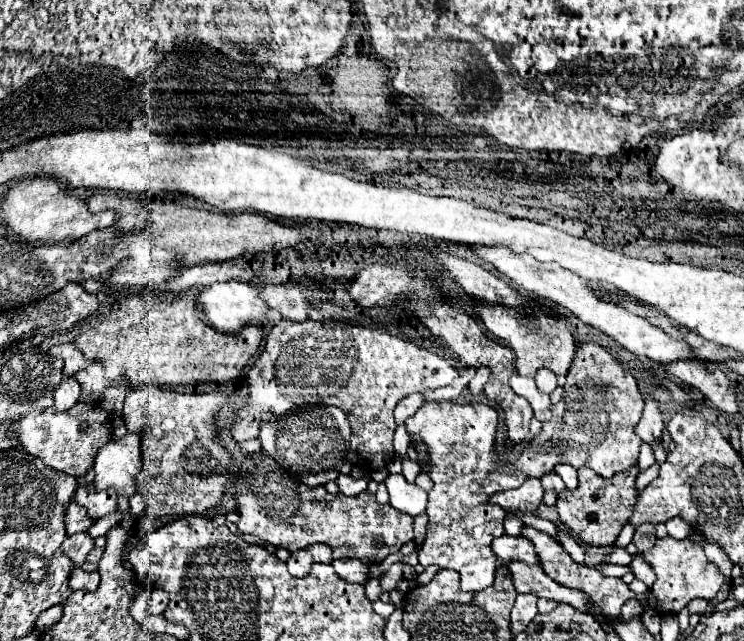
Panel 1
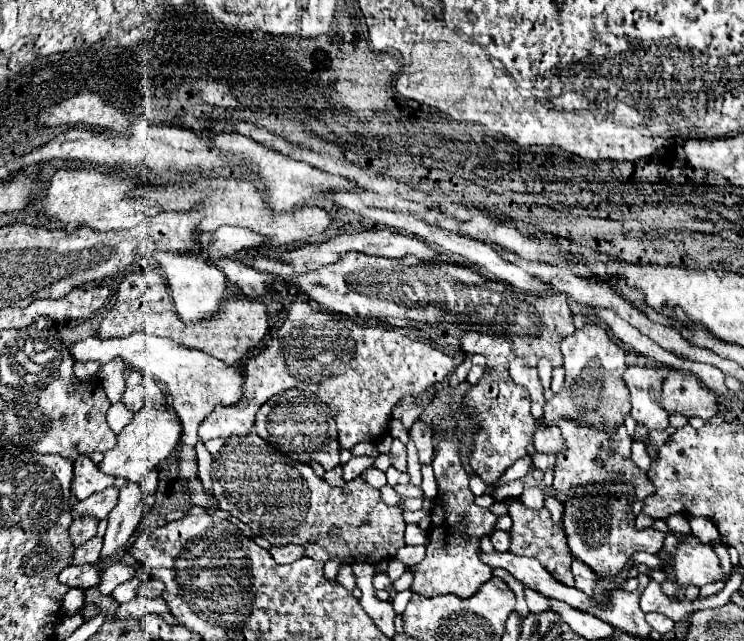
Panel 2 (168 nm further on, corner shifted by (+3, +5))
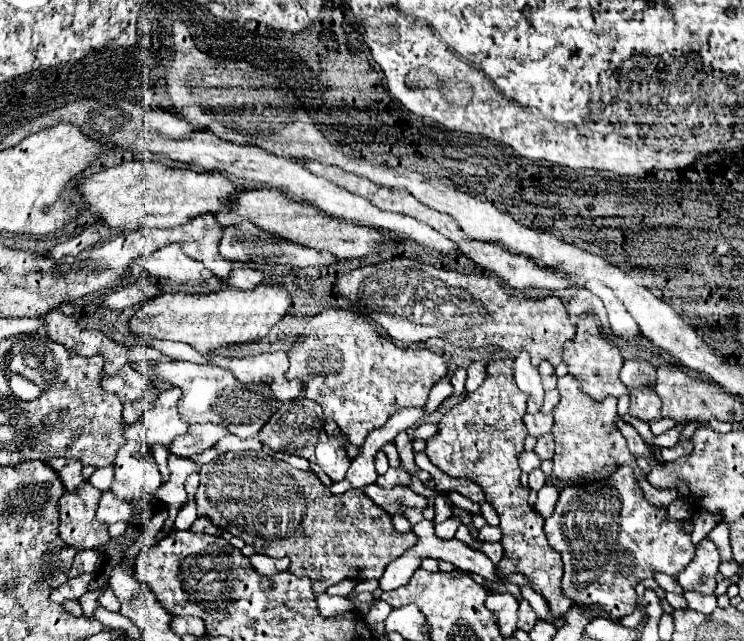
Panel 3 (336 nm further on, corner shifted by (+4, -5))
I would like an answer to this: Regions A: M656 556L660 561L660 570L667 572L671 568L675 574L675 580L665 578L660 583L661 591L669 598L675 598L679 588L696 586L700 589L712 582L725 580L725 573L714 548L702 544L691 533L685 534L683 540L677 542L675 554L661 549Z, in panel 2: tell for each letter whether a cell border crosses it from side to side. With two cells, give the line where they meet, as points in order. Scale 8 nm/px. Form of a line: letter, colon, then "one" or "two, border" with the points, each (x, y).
A: one

